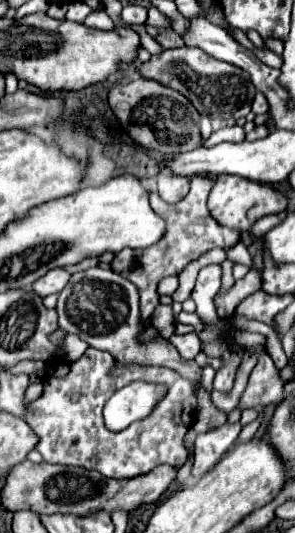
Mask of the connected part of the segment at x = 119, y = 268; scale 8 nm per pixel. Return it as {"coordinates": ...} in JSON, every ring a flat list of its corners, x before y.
{"coordinates":[[194,176,190,180,190,192,186,194,186,198,182,198,176,204,162,202,162,198,156,192,150,192,152,210,156,214,162,214,162,218,166,220,164,238,156,246,150,246,146,250,122,250,122,252,116,254,116,258,112,262,112,270,138,286,138,290,140,290,140,310,142,310,142,320,144,322,150,322,152,312,158,306,156,288,158,288,158,282,162,278,178,276,186,268,188,262,196,260,200,254,204,254,210,248,216,248,216,246,230,248,236,242,240,242,238,230,230,230,228,226,222,226,210,214,206,202,208,202,212,186,214,186,212,176]]}

